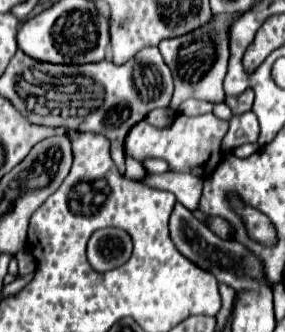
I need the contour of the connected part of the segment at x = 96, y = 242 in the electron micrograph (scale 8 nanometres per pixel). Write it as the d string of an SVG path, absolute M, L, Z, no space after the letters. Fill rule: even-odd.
M99 229L87 245L87 259L95 271L111 271L123 265L133 251L133 241L123 229Z

